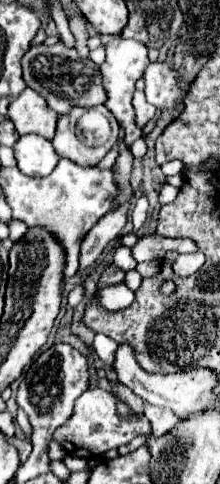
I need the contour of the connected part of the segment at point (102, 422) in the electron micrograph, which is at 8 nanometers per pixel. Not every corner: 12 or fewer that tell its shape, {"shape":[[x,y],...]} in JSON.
{"shape":[[84,392],[54,440],[78,458],[98,458],[150,436],[134,410],[120,416],[116,396]]}

